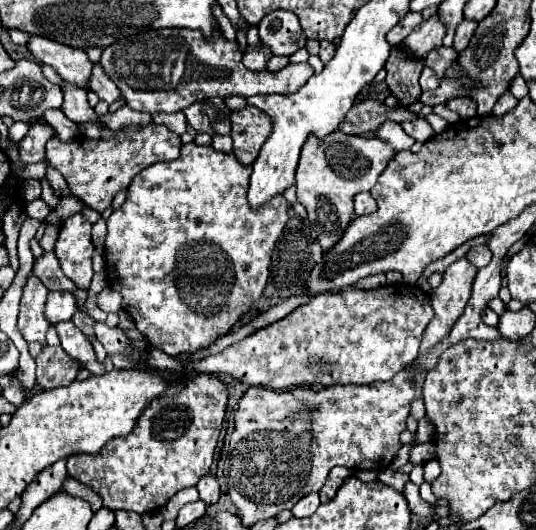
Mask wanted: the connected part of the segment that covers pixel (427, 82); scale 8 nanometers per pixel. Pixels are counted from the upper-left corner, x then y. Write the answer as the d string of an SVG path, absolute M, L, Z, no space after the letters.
M424 66L422 76L420 76L420 86L422 86L422 90L434 90L434 88L438 88L438 84L440 84L440 80L436 78L434 70L428 68L428 66Z

